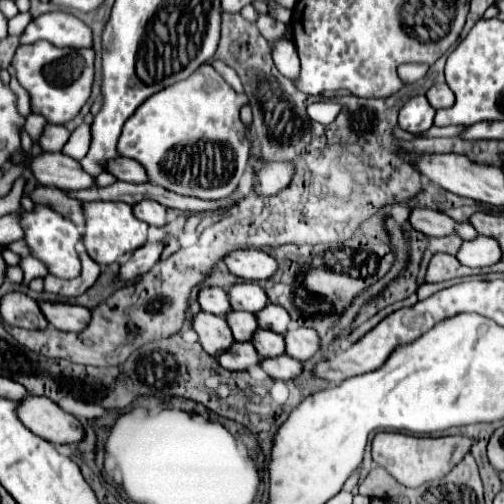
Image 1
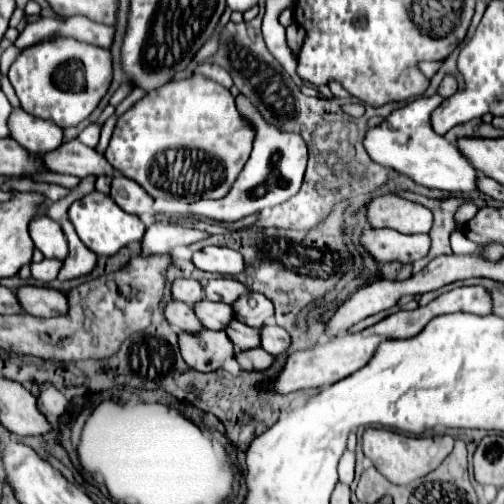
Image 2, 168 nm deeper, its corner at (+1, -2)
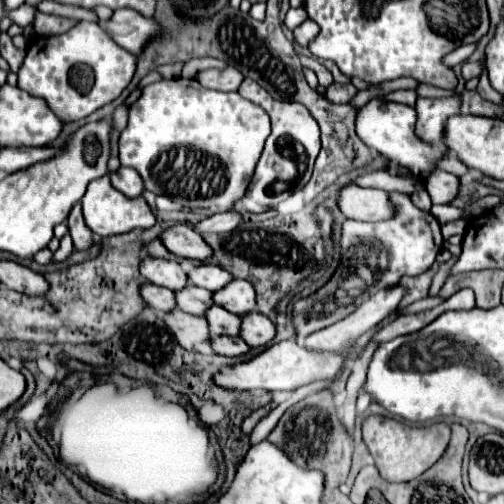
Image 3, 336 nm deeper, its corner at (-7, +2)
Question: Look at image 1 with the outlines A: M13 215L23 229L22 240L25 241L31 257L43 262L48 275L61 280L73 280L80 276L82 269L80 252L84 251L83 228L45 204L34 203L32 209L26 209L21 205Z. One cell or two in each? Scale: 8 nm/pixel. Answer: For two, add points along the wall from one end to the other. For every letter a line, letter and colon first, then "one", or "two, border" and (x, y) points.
A: one

